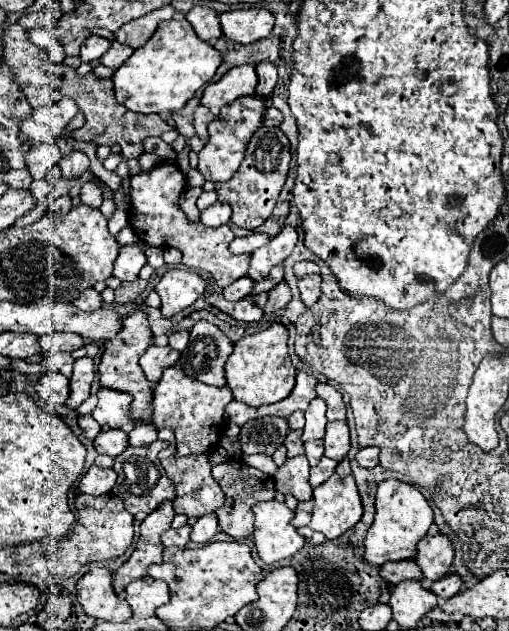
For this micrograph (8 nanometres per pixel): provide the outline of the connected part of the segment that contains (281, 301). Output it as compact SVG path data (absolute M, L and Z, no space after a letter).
M287 282L277 284L273 290L269 290L269 300L265 304L265 312L273 312L279 310L283 306L287 306L287 302L291 300L291 290L287 286Z

